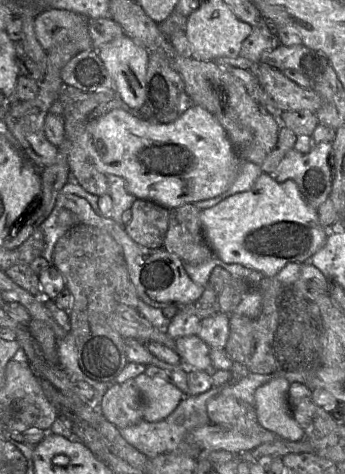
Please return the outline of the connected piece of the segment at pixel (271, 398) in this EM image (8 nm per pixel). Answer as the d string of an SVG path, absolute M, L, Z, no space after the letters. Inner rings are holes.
M276 378L263 384L254 393L254 408L262 428L279 439L301 441L305 434L289 410L289 386L290 382L285 378Z

